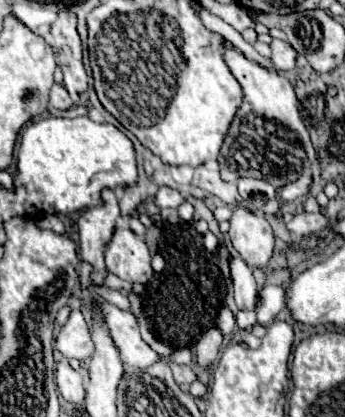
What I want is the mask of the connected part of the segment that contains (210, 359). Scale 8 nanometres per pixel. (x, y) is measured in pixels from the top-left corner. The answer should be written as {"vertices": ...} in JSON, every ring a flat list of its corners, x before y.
{"vertices":[[208,329,208,331,202,335,202,339,194,345,192,353,194,353,196,363,198,363,202,369,210,367,210,363,214,363,214,359,218,359,218,351,220,351,220,347,222,347,222,341,224,341,224,337,222,337,220,329]]}

